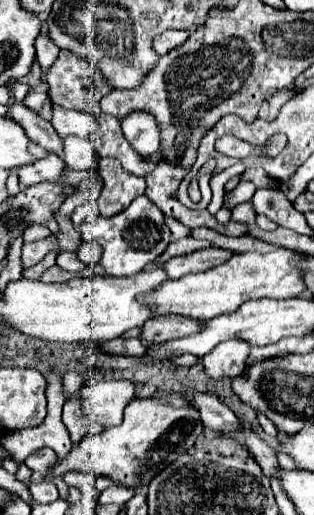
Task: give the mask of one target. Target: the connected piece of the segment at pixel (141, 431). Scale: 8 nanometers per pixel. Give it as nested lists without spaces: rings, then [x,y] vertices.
[[[165,397],[133,399],[125,407],[123,423],[111,429],[103,429],[97,435],[85,435],[79,445],[71,449],[63,459],[49,469],[53,477],[63,477],[67,471],[95,473],[109,477],[115,485],[143,489],[151,483],[153,475],[161,473],[179,455],[189,451],[197,437],[203,435],[199,413],[185,403],[185,407],[173,407]]]

